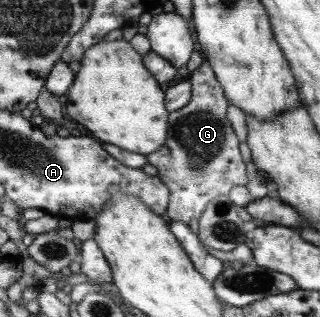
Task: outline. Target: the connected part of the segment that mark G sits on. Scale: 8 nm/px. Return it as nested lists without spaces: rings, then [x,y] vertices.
[[[203,54],[201,65],[188,80],[192,82],[192,99],[184,108],[170,112],[167,143],[160,151],[146,156],[147,164],[158,169],[158,176],[172,191],[167,218],[186,224],[198,220],[214,199],[229,195],[234,186],[245,186],[248,182],[238,138],[226,118],[229,99]]]

